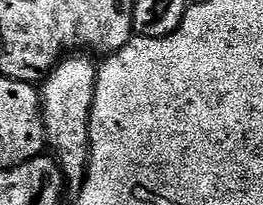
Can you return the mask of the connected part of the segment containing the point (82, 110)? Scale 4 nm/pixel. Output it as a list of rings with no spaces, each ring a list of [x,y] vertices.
[[[70,54],[59,60],[58,65],[41,81],[42,119],[46,125],[46,143],[52,149],[62,173],[71,185],[81,185],[86,178],[86,167],[90,165],[90,111],[94,105],[94,91],[98,81],[99,65],[89,60],[86,54]]]

